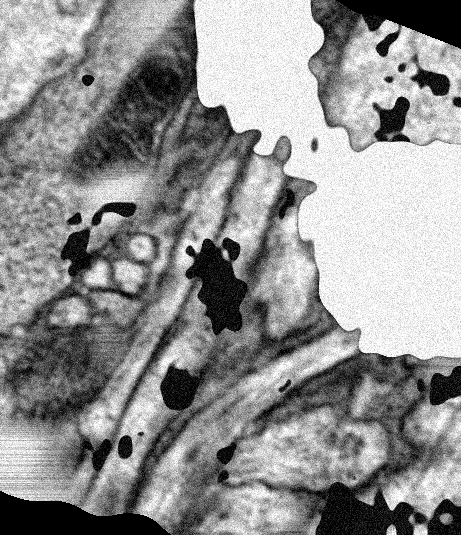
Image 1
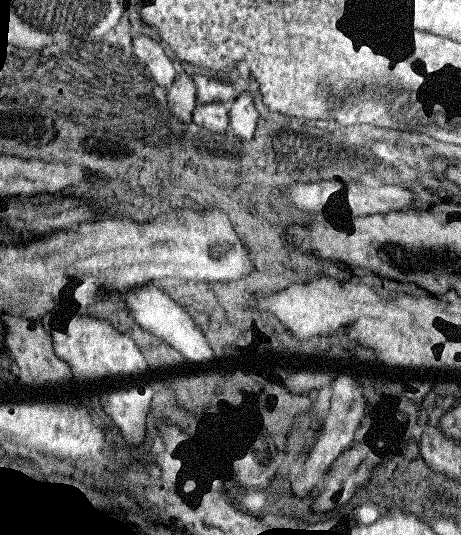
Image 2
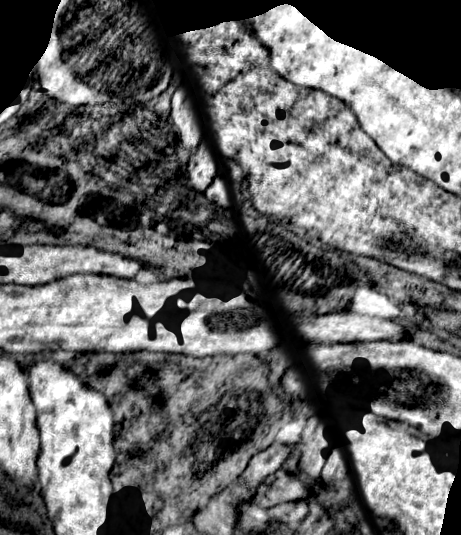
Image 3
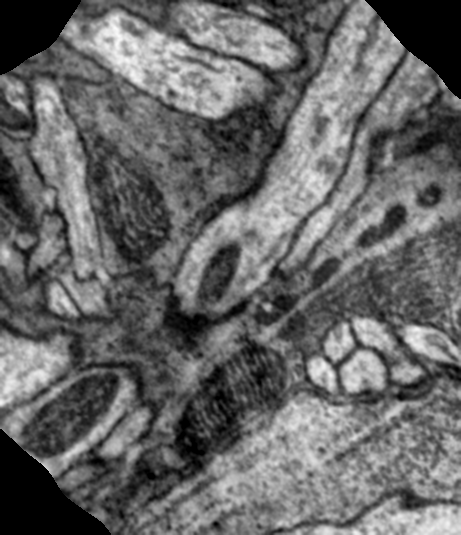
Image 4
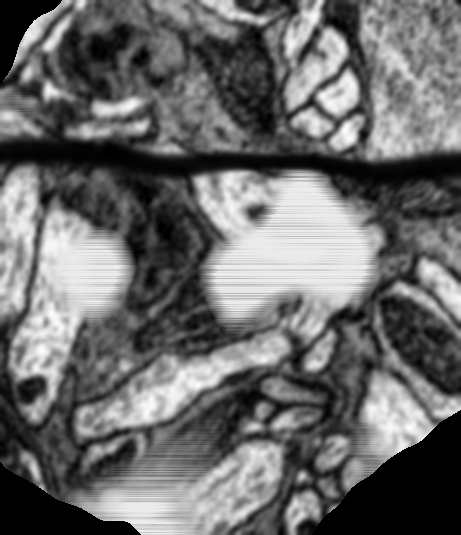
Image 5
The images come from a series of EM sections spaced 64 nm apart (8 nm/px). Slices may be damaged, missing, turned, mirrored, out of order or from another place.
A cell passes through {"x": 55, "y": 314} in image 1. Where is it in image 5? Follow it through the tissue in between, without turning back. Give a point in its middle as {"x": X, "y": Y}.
{"x": 300, "y": 32}

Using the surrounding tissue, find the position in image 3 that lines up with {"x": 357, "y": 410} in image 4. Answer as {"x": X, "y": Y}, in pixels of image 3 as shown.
{"x": 241, "y": 149}

